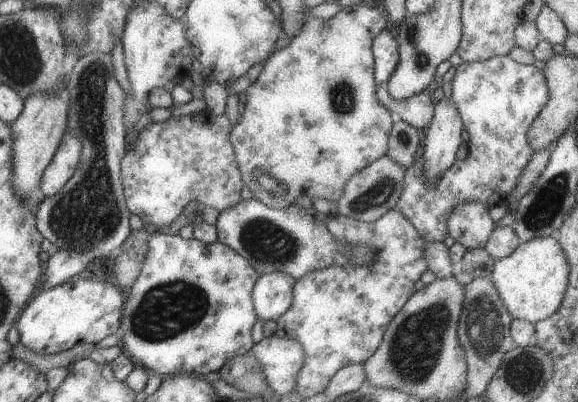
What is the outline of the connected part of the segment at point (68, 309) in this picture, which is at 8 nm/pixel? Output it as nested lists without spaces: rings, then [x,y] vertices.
[[[75,277],[53,288],[41,289],[22,312],[16,328],[20,342],[36,353],[55,356],[79,343],[97,344],[122,329],[127,294],[117,283]]]

